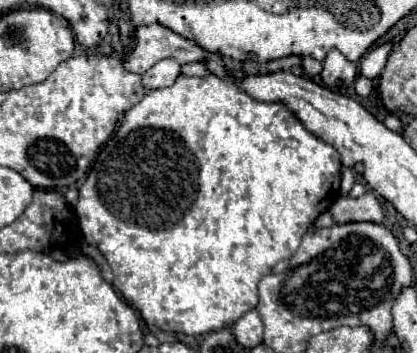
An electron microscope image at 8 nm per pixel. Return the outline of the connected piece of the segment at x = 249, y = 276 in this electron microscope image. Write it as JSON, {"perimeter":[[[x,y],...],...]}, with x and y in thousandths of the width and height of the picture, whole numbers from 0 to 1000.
{"perimeter":[[[432,212],[412,246],[355,258],[331,297],[302,314],[288,365],[245,416],[225,456],[225,473],[216,479],[206,513],[192,530],[182,603],[206,688],[230,694],[254,728],[259,751],[269,756],[273,819],[293,830],[293,841],[341,892],[350,915],[365,915],[388,938],[489,949],[504,938],[552,926],[561,909],[571,909],[571,898],[580,898],[580,887],[619,864],[619,796],[638,773],[647,773],[667,739],[695,734],[710,717],[734,649],[763,620],[767,603],[787,598],[787,586],[811,564],[815,473],[820,467],[811,428],[796,411],[739,377],[724,360],[724,348],[676,292],[624,292],[566,241],[542,235],[518,212]]]}

